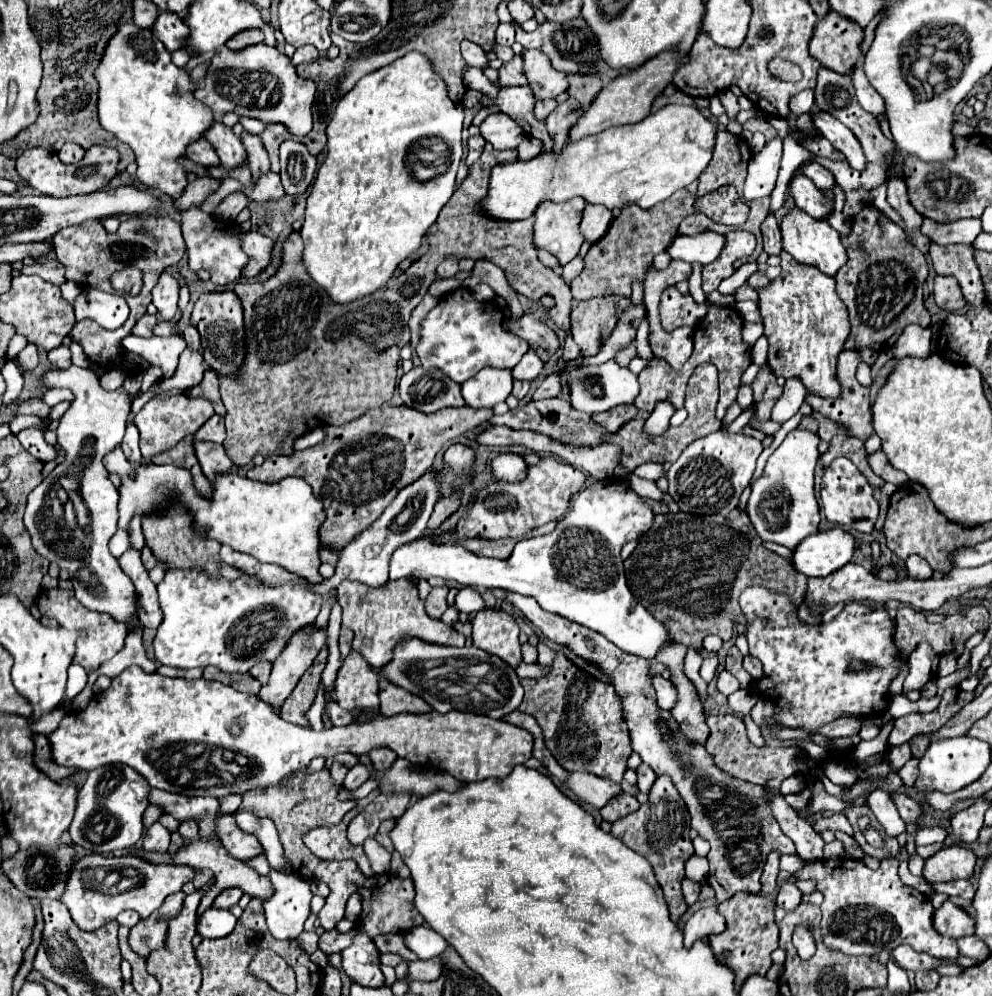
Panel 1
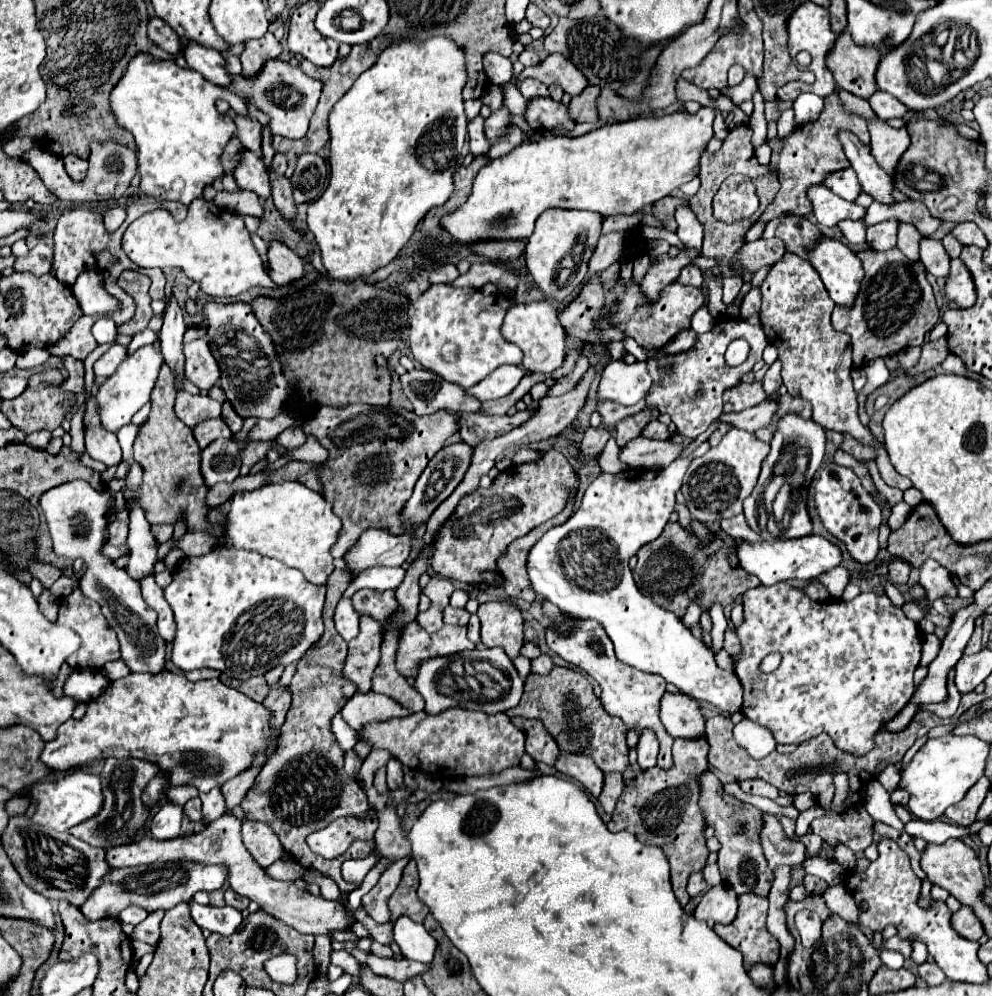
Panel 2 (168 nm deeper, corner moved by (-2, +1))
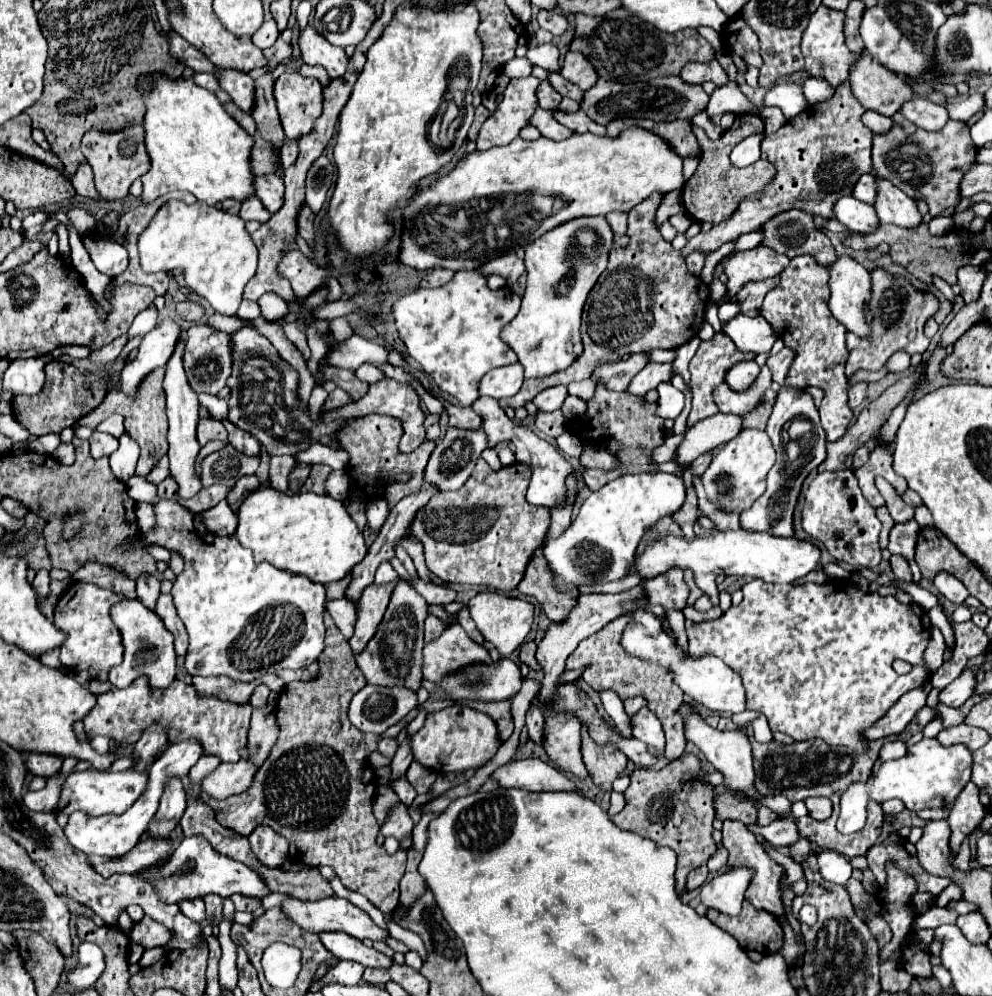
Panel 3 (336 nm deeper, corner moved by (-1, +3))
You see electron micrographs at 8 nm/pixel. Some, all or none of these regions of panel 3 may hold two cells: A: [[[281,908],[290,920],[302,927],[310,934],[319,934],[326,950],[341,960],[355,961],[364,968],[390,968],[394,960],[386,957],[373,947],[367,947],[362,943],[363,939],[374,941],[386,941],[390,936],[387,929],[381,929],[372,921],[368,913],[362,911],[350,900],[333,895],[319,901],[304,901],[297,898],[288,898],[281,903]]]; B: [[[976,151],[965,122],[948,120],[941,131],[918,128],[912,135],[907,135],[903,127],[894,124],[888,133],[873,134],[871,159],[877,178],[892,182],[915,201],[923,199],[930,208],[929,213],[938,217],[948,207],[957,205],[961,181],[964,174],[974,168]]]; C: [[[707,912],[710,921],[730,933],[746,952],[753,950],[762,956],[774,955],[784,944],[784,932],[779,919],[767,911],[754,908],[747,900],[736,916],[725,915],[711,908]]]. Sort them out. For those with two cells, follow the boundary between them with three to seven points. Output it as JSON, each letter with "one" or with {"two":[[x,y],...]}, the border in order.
{"A":{"two":[[319,934],[330,930],[341,930],[361,941]]},"B":"one","C":"one"}

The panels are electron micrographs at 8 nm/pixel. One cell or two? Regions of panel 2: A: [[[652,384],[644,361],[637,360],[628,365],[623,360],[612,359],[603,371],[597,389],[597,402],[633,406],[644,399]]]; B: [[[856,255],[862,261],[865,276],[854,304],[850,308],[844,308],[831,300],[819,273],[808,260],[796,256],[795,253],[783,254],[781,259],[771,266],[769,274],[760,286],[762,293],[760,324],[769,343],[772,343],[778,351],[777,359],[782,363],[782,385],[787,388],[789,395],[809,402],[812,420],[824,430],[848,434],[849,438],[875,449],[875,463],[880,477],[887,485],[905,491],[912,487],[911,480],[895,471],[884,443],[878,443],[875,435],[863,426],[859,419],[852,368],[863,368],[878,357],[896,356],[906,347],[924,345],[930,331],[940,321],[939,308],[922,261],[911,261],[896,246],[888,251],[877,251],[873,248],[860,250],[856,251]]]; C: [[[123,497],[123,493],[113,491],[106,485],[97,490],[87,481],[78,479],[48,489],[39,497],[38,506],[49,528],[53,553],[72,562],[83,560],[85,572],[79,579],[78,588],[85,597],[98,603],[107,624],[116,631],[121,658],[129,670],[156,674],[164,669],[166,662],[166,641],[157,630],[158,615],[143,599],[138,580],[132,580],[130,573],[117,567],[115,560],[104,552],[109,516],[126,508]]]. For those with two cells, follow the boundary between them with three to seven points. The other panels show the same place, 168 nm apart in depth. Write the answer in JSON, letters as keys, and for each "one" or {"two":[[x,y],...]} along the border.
{"A":"one","B":{"two":[[836,304],[830,321],[836,329],[844,331],[849,337],[852,367]]},"C":"one"}

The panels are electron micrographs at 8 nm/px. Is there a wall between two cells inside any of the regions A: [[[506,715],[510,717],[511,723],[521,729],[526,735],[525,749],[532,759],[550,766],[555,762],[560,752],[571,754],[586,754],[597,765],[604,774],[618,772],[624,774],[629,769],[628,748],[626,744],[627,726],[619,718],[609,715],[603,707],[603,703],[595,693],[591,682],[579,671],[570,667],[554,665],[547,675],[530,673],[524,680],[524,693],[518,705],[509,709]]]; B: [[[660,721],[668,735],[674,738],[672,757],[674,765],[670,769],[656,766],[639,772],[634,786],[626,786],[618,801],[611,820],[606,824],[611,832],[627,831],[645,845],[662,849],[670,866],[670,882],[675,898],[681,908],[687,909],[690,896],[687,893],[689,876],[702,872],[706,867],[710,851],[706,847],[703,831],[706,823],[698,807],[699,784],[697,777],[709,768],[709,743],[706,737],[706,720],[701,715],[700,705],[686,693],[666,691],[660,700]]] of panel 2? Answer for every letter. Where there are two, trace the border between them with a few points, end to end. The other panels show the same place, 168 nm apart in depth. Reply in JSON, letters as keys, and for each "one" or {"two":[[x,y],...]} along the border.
{"A":{"two":[[510,718],[514,715],[536,718],[554,740],[560,751]]},"B":{"two":[[705,734],[695,736],[692,739],[684,739],[681,736],[674,738]]}}

